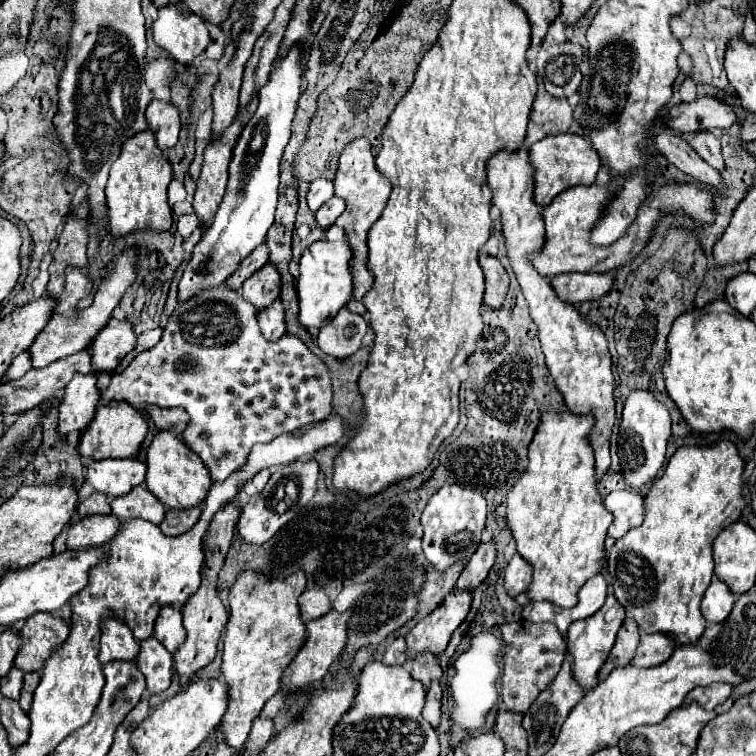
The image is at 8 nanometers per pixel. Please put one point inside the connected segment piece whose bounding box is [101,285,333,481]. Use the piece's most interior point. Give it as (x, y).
(240, 389)

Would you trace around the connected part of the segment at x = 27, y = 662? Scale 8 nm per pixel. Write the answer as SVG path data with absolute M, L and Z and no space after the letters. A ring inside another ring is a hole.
M35 613L21 629L23 645L15 657L21 671L41 671L43 661L69 637L69 625L51 613Z

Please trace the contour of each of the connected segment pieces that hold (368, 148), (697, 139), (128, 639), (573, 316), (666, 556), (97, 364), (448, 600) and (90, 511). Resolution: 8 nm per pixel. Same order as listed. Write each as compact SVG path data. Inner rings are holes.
M353 139L341 153L339 157L339 169L335 175L335 195L345 199L347 209L341 213L341 217L337 219L335 225L343 227L347 231L347 239L349 245L353 249L353 261L351 261L351 271L353 271L353 297L347 303L347 309L351 313L359 313L365 315L365 307L363 307L363 295L371 289L373 285L373 275L367 269L367 233L371 229L371 225L379 219L385 201L389 199L391 193L391 181L387 177L383 177L375 165L375 155L373 155L373 145L369 139Z
M697 131L695 135L687 137L689 145L699 153L701 159L705 159L713 169L723 169L723 155L721 155L721 143L719 139L713 135L713 131Z
M105 619L101 623L101 665L109 661L135 661L137 653L139 643L133 639L131 629L121 619Z
M521 147L517 153L497 153L487 165L487 183L493 193L493 205L501 211L503 237L507 247L507 257L511 261L513 273L521 285L521 291L529 303L531 317L539 327L539 341L545 353L545 363L555 379L559 393L565 399L565 405L575 415L593 415L595 423L589 433L591 447L595 451L595 477L601 479L609 469L609 437L615 423L615 399L613 399L613 373L611 373L611 355L607 351L607 339L601 329L591 321L583 319L579 311L561 301L549 279L539 275L531 265L531 259L543 251L545 245L545 227L543 217L533 203L533 167L529 163L527 149Z
M719 441L713 447L679 447L669 459L665 473L653 481L651 491L645 497L643 523L611 547L607 555L607 569L613 595L625 607L627 615L637 621L641 631L665 633L677 645L695 643L703 635L707 621L701 615L699 605L713 577L711 545L725 527L741 517L741 511L747 505L741 495L743 469L745 463L731 441Z
M109 319L107 325L101 329L101 333L93 341L93 353L91 353L91 365L95 373L113 373L119 361L133 351L135 347L135 333L133 327L127 321Z
M451 591L435 611L417 621L417 625L405 635L409 659L425 651L437 653L439 657L445 651L453 631L465 621L471 609L471 599L471 591Z
M91 493L87 499L83 499L77 507L79 517L89 517L89 515L101 515L107 513L107 495L105 493Z

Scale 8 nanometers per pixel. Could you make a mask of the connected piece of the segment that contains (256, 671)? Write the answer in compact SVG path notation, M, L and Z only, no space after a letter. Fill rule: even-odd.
M243 571L229 589L229 621L223 639L221 673L227 683L227 711L217 727L221 741L237 753L249 735L249 725L261 713L265 701L281 689L281 673L293 661L305 641L305 623L299 613L299 595L307 583L305 573L269 581L253 571Z

